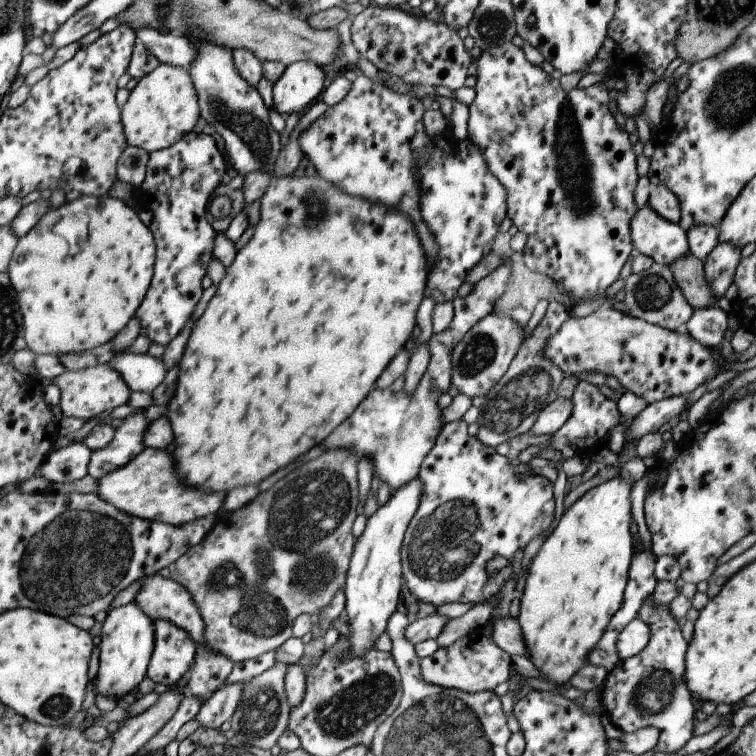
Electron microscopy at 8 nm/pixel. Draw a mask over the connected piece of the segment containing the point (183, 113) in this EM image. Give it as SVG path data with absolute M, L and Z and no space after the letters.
M159 63L139 79L120 108L125 142L129 147L137 147L148 153L171 146L181 136L193 130L198 118L198 102L191 77L184 68L165 63Z

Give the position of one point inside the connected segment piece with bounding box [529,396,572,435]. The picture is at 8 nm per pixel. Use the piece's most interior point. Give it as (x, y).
(553, 415)

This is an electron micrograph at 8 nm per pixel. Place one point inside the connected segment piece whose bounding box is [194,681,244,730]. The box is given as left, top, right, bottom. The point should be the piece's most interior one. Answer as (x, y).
(212, 712)

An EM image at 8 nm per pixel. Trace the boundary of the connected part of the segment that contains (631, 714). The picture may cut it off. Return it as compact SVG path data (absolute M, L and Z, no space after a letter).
M651 596L642 604L643 621L649 632L647 644L638 654L619 661L606 673L603 688L599 690L599 702L603 713L623 733L652 724L658 730L658 741L652 750L675 754L691 738L695 725L695 707L683 678L687 641L668 605L648 607L653 604Z

